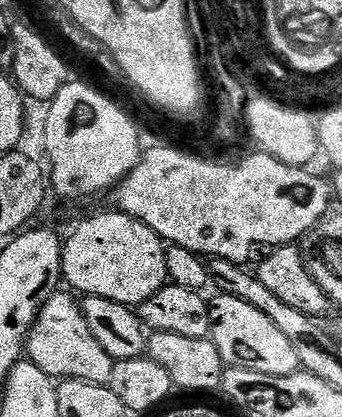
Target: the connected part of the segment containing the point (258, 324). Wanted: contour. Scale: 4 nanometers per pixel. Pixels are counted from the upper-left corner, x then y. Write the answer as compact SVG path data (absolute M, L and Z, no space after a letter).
M222 293L216 294L211 304L210 338L217 345L217 353L221 353L227 367L253 369L253 373L269 373L273 377L285 377L289 373L300 370L297 352L289 345L289 337L261 313L261 309L253 309L249 301L241 297L233 297Z

